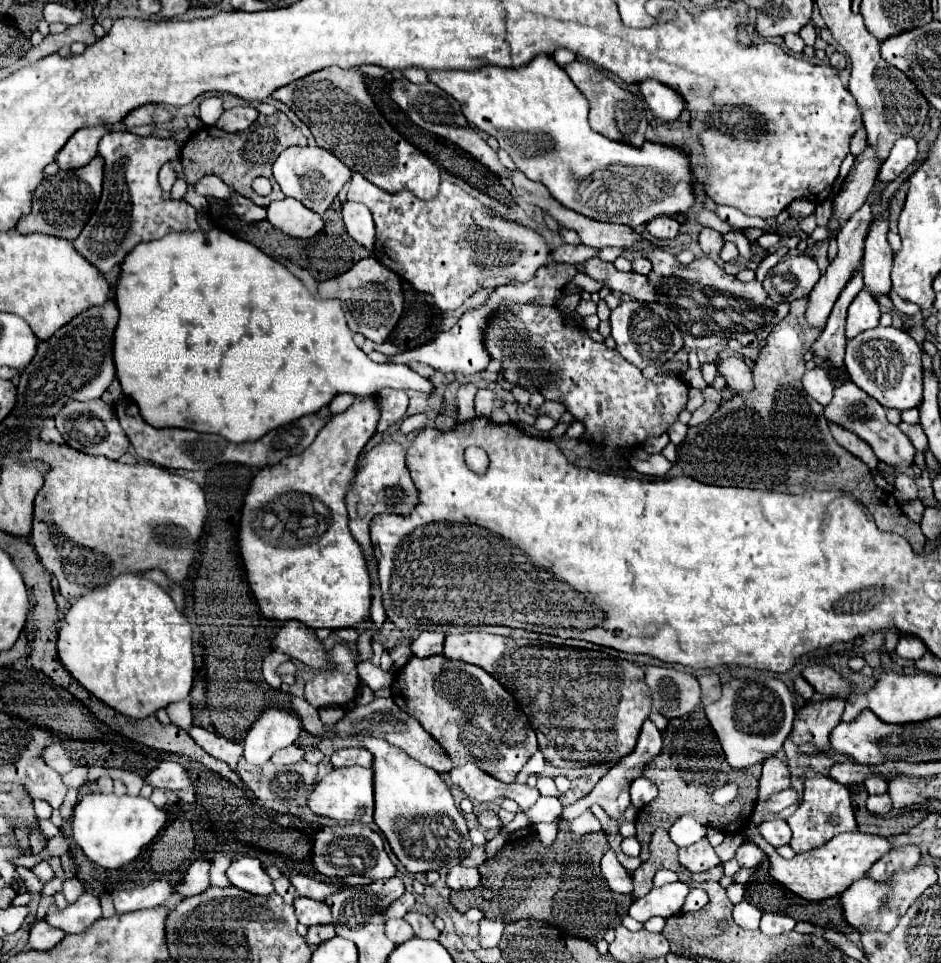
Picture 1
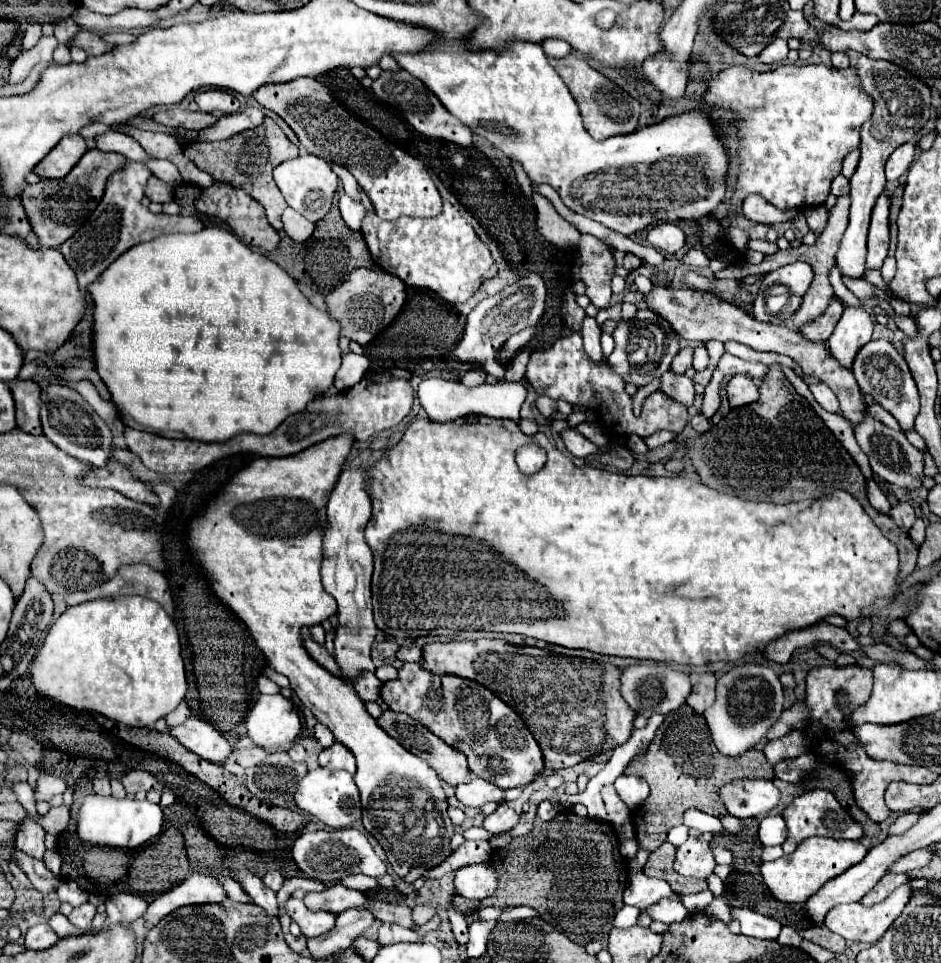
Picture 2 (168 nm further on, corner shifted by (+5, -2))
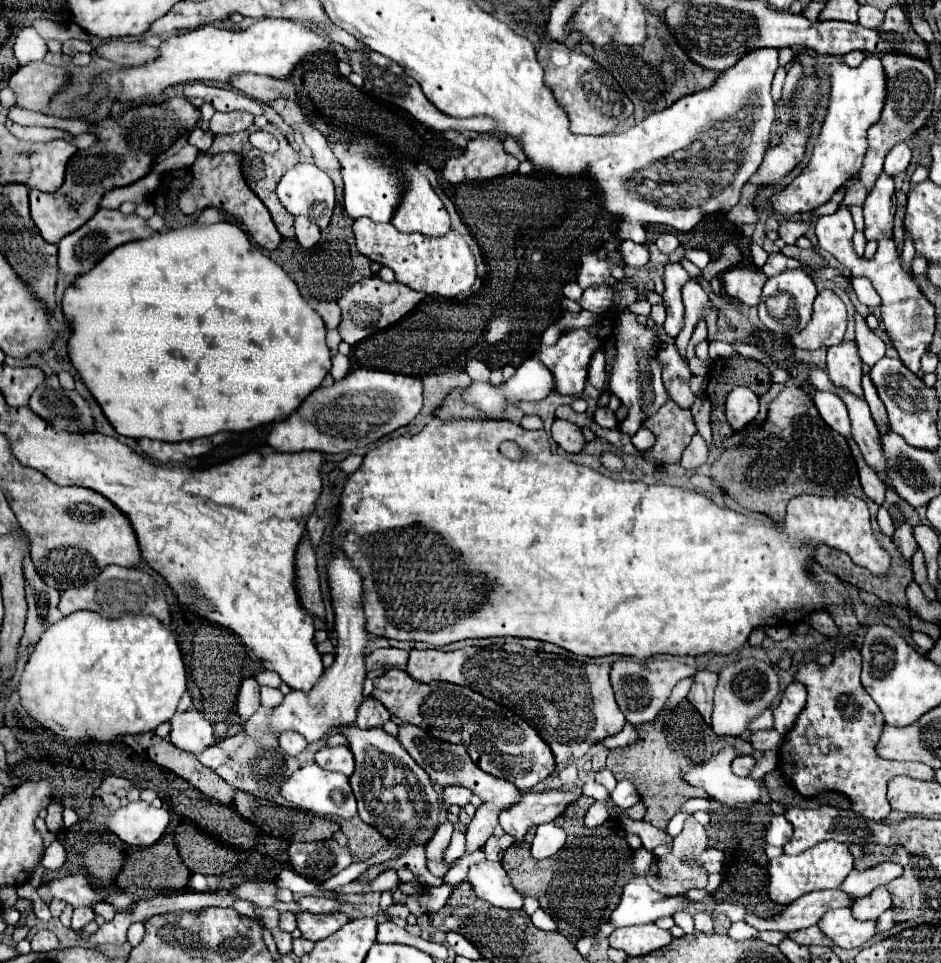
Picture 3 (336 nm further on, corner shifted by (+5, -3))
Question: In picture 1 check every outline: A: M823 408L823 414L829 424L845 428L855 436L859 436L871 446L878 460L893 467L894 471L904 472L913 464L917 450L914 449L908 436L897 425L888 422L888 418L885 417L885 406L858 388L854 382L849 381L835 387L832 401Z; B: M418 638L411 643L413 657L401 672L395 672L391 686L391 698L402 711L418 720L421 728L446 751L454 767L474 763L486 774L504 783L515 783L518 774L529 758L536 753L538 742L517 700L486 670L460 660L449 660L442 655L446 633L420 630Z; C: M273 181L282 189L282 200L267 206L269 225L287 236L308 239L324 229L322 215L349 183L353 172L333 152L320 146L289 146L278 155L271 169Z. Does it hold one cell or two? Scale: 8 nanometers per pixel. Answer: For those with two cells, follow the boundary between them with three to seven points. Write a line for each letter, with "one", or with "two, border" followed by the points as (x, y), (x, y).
A: one
B: two, border (441, 654), (427, 657), (413, 657)
C: two, border (285, 197), (294, 197), (321, 215)

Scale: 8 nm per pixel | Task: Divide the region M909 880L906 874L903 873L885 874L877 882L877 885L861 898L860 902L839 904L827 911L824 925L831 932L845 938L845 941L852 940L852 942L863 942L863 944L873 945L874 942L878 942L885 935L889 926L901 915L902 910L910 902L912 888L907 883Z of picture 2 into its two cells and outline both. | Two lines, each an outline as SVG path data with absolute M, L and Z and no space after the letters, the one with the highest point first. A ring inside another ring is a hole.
M903 873L885 874L885 876L877 882L877 885L875 885L869 893L865 894L865 896L861 898L861 904L868 907L879 904L879 902L888 898L895 889L899 888L899 886L903 884L906 884L909 880L910 879L906 876L906 874Z
M906 883L895 889L888 898L871 907L861 904L861 901L850 904L839 904L827 911L824 925L831 932L845 938L845 941L852 940L852 942L863 942L863 944L873 945L874 942L878 942L885 935L889 926L901 915L902 910L908 905L911 897L912 888Z

